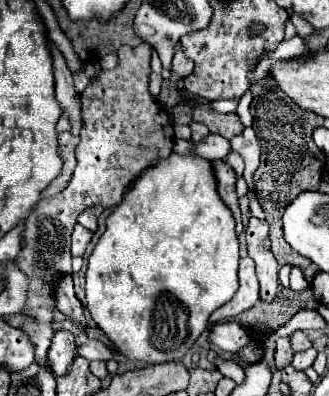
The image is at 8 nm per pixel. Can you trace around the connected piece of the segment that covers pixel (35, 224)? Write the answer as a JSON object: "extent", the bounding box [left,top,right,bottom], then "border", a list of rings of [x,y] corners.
{"extent":[19,43,173,361],"border":[[[141,43],[139,47],[123,45],[119,51],[119,65],[111,71],[101,71],[97,79],[81,93],[81,111],[85,127],[77,145],[77,167],[69,185],[55,197],[41,199],[35,211],[27,217],[21,241],[25,247],[19,251],[19,267],[31,279],[29,307],[25,315],[37,321],[25,321],[21,327],[33,339],[35,359],[45,361],[47,349],[53,337],[53,299],[51,283],[59,273],[71,273],[71,231],[77,223],[77,215],[93,205],[113,207],[121,203],[121,197],[133,177],[147,167],[151,159],[165,157],[173,151],[173,125],[169,113],[149,95],[151,79],[151,47]]]}

